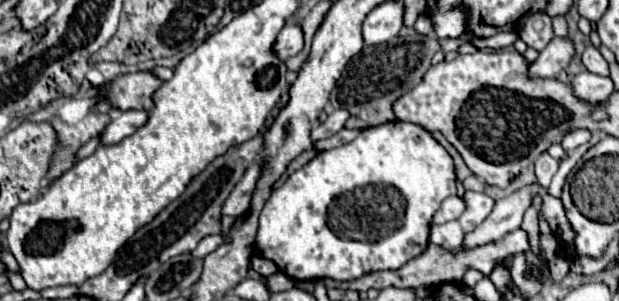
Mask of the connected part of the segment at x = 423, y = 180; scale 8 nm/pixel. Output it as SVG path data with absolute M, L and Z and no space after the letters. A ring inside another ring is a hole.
M390 121L390 123L378 125L378 127L368 127L352 143L346 143L342 147L328 149L328 151L318 151L318 155L310 163L306 163L302 169L294 171L282 187L272 191L270 199L264 203L264 209L260 213L256 251L258 251L258 255L274 261L278 265L278 269L294 281L312 281L312 279L328 279L328 277L336 279L336 281L350 281L350 279L358 279L366 273L374 273L380 269L398 269L406 261L418 257L426 249L430 219L438 211L440 203L450 195L456 195L454 161L448 155L448 151L424 127L414 125L414 123L402 123L402 121Z

